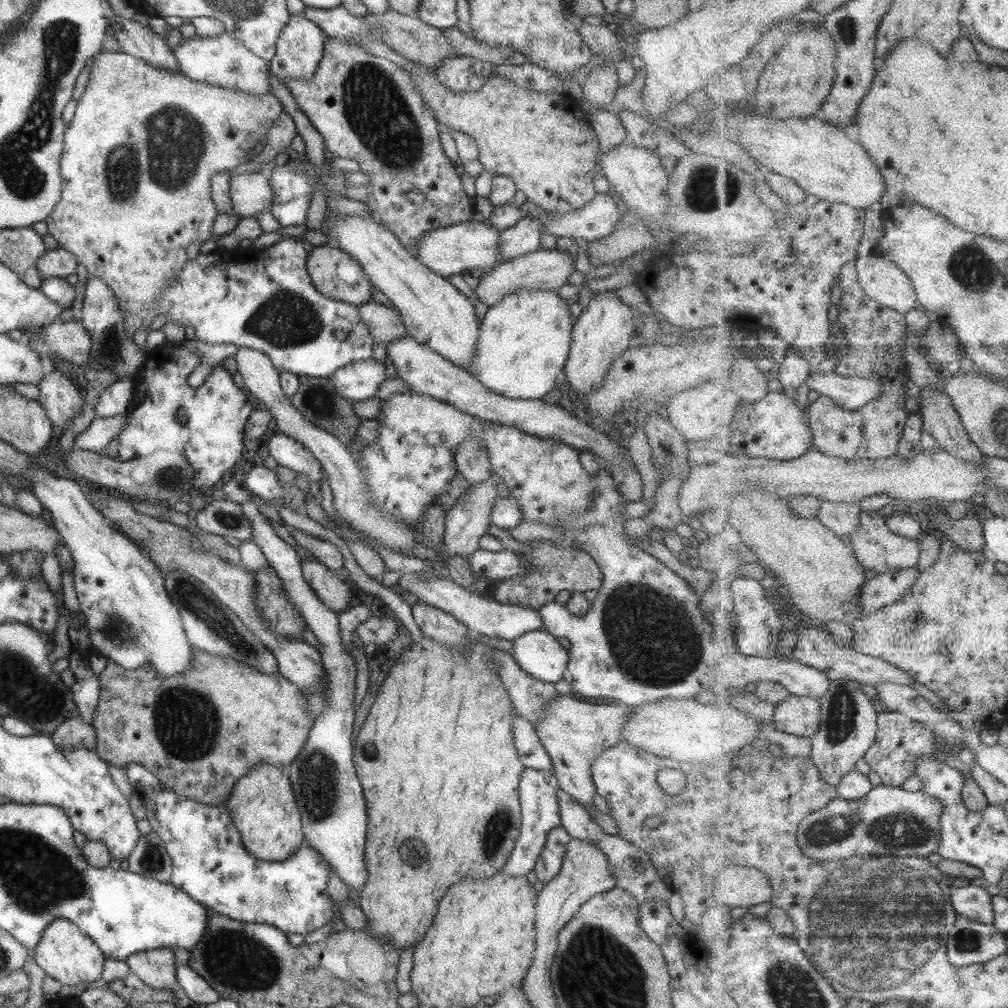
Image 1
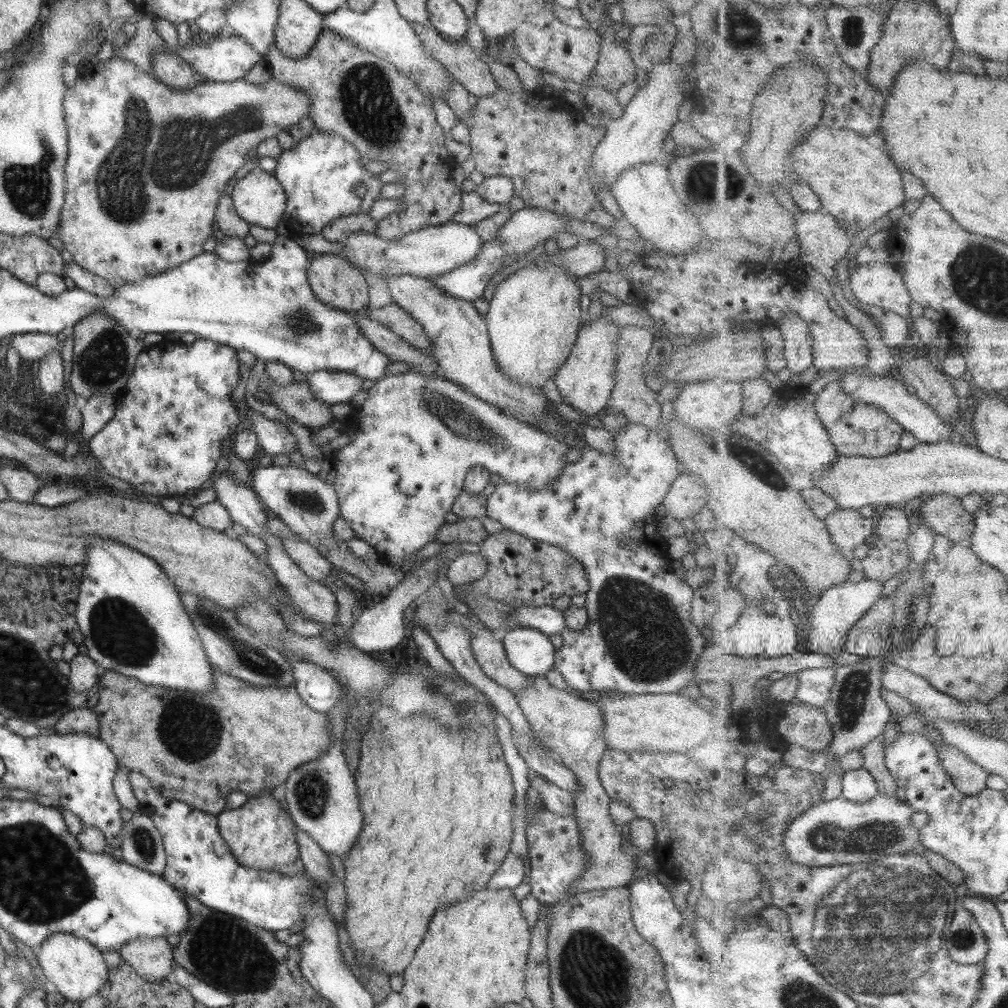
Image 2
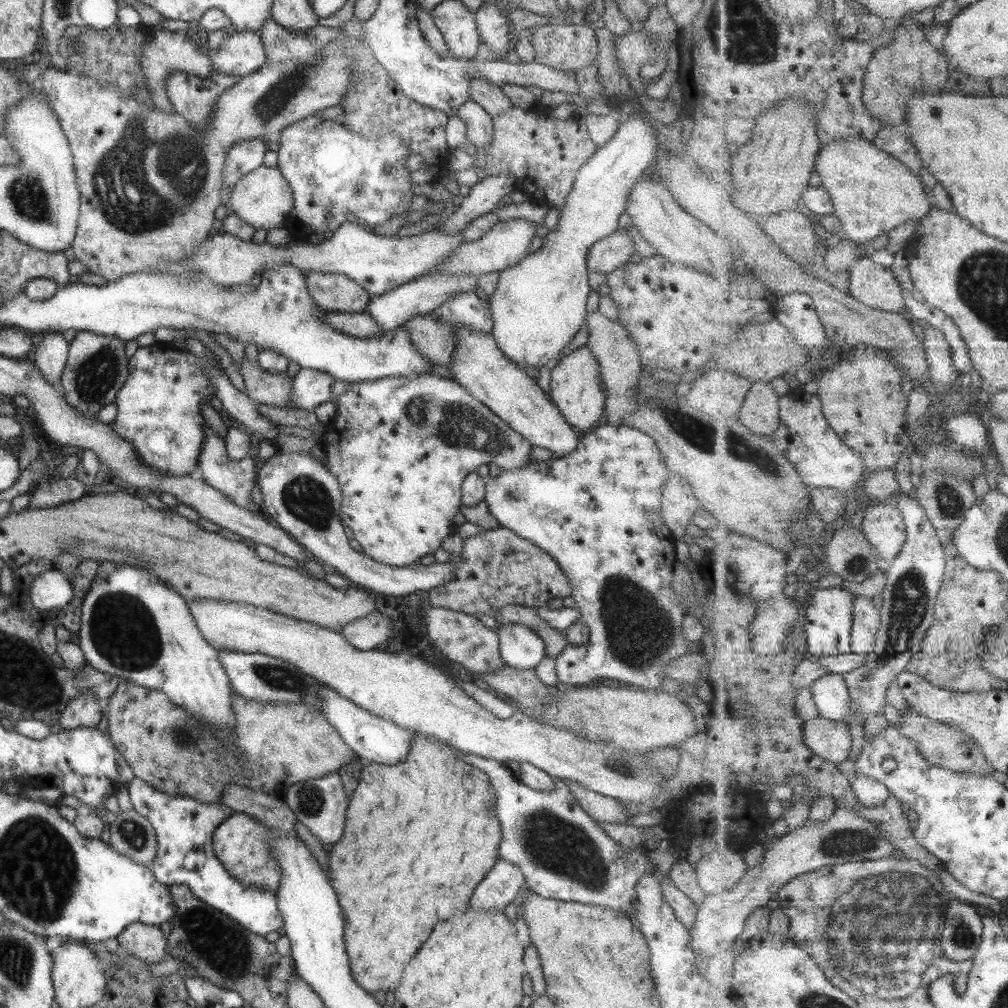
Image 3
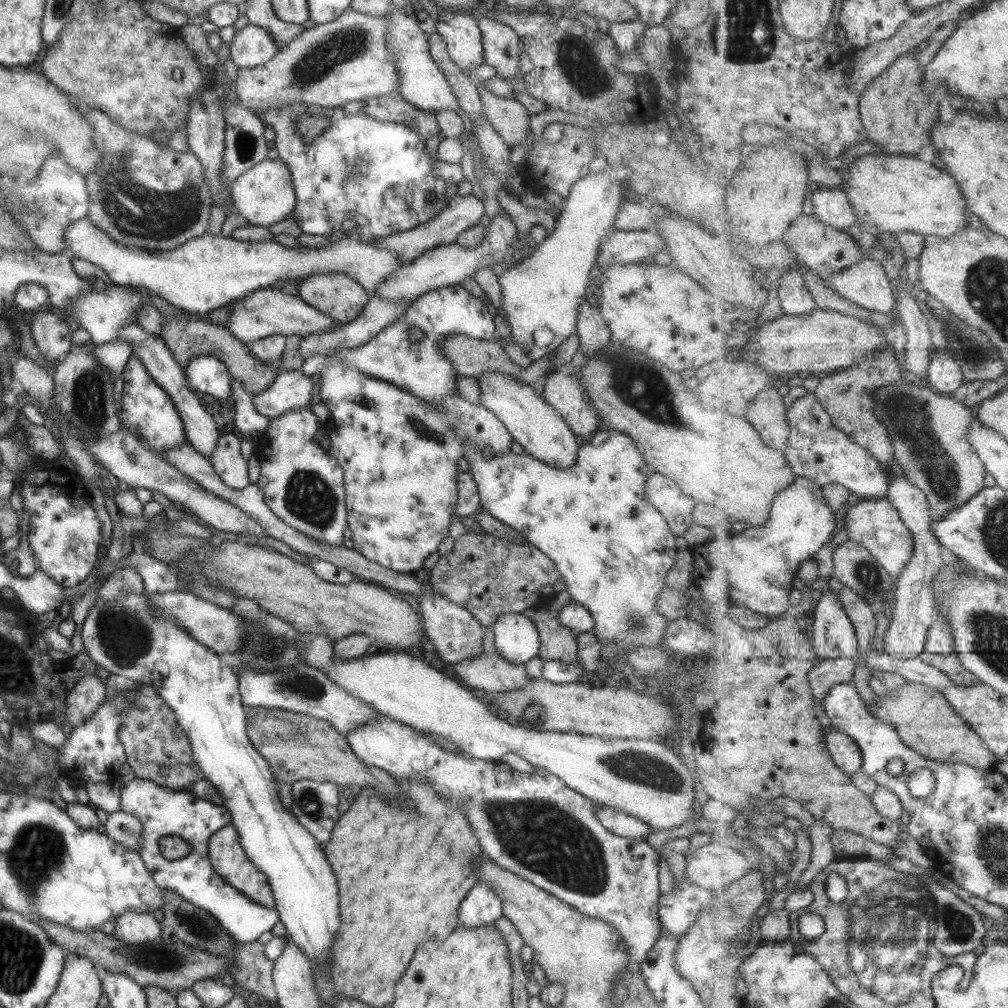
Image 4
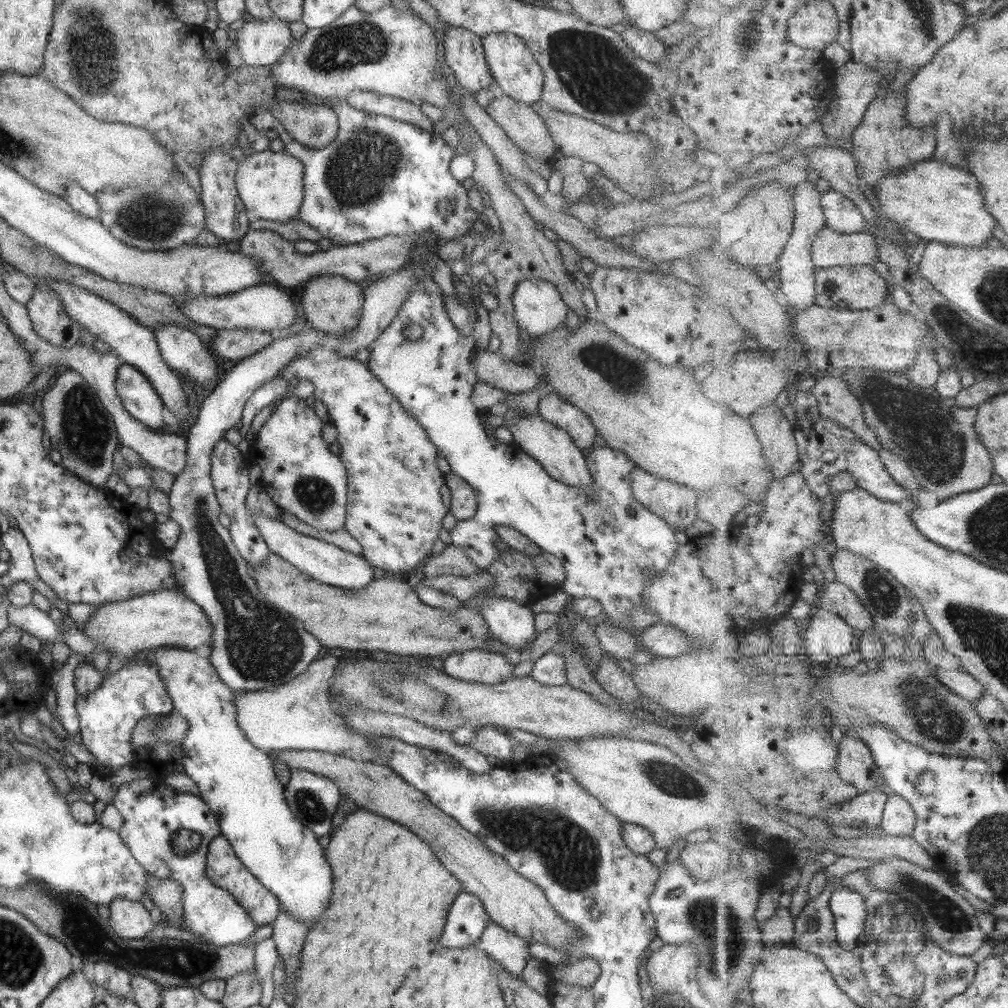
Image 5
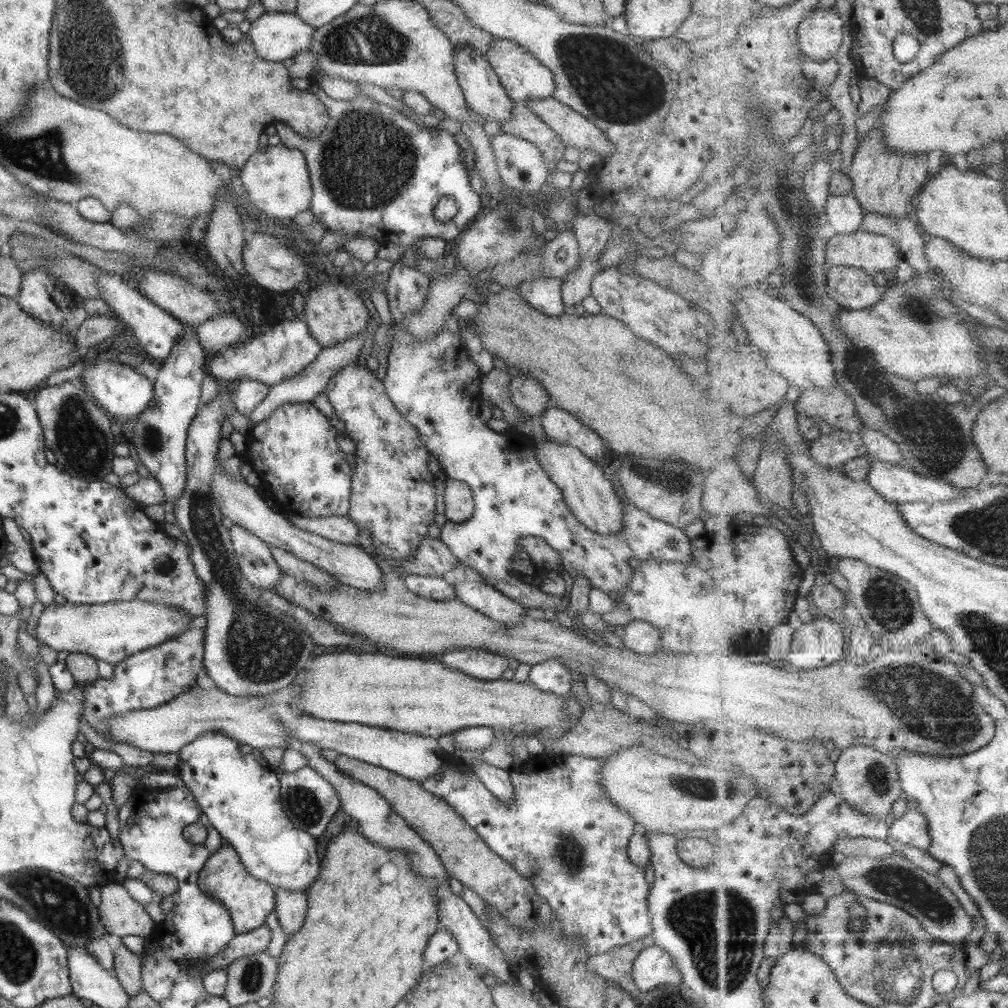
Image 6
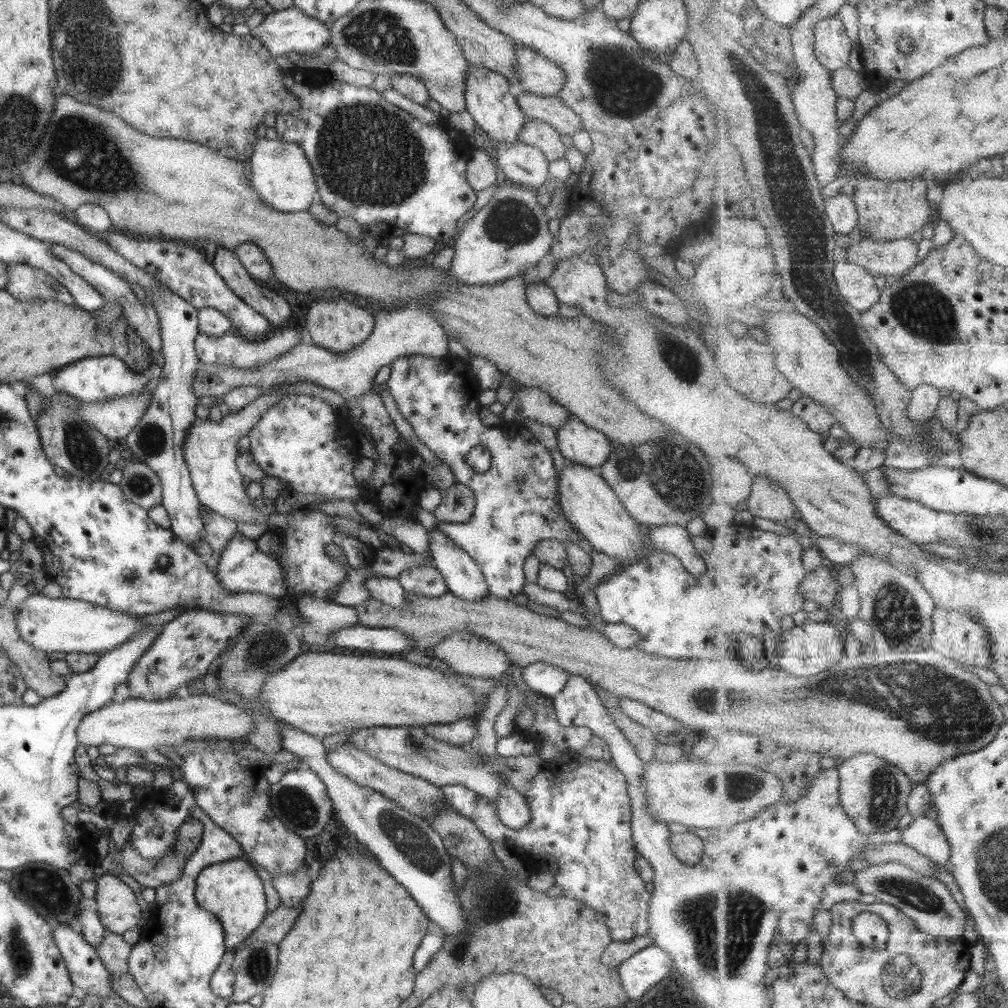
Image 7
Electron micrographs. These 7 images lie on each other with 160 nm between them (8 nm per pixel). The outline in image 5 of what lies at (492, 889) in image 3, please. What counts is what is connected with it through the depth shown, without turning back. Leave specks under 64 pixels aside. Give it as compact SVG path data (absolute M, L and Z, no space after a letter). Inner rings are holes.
M461 890L452 902L438 943L447 948L475 944L490 921L481 901L474 894Z

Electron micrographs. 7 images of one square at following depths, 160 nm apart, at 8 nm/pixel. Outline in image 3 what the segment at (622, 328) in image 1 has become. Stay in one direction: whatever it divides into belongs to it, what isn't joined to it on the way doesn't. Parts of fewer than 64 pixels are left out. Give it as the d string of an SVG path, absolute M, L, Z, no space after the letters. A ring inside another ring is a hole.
M587 345L558 360L550 371L551 402L559 409L564 419L581 433L592 430L601 423L604 412L603 384L600 380L599 366Z

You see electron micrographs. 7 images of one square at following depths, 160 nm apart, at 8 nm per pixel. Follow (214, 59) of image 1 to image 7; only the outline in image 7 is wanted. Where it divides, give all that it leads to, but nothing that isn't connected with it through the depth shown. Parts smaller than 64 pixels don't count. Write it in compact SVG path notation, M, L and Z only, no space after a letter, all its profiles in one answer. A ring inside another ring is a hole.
M294 6L280 11L272 11L264 17L261 24L250 29L250 35L258 40L273 57L284 56L287 52L313 55L320 46L327 44L329 24L307 17Z

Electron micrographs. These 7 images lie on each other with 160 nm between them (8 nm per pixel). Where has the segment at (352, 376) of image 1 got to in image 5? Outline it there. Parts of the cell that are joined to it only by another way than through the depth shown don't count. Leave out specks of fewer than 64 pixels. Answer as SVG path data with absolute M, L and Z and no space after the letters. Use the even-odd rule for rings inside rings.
M275 377L273 380L262 384L245 401L242 417L240 418L242 426L238 430L241 441L235 446L239 453L245 454L249 450L250 445L248 445L245 439L245 433L251 420L253 420L253 416L255 416L261 408L269 406L273 400L284 398L284 394L287 394L287 390L289 390L289 382L287 381L287 378Z

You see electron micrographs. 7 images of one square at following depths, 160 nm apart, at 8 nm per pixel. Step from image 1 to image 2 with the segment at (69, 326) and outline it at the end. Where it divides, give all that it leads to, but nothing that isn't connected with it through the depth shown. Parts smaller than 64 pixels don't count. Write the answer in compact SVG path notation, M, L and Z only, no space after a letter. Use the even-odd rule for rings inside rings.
M27 333L11 336L11 348L26 361L41 361L51 351L59 351L61 342L55 335Z

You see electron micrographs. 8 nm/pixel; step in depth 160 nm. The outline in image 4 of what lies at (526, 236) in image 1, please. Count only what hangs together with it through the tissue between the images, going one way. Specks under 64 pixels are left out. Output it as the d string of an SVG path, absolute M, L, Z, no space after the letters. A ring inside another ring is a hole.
M373 295L361 309L360 315L348 323L343 323L337 328L330 328L317 334L309 334L303 337L298 353L301 362L305 362L311 356L325 356L335 350L353 350L370 341L380 330L383 330L388 324L393 324L406 310L408 304L387 302L383 298Z

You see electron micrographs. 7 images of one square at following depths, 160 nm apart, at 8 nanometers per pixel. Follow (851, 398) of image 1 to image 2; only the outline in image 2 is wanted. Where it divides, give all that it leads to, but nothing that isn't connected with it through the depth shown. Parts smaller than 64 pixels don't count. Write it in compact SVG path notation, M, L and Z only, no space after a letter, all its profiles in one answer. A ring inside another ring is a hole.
M849 370L844 372L840 384L843 390L856 400L856 404L863 402L881 407L899 421L905 431L911 433L921 443L955 439L954 425L945 424L934 408L923 402L916 394L909 394L905 387L906 383L896 374L879 377L871 376L863 370Z

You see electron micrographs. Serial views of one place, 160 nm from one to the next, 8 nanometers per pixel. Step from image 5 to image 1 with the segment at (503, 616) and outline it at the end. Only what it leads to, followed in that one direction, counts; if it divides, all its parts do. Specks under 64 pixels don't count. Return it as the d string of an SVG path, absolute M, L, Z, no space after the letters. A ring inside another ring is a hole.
M531 630L513 641L512 657L521 670L547 683L562 679L567 668L568 652L555 637L543 630Z

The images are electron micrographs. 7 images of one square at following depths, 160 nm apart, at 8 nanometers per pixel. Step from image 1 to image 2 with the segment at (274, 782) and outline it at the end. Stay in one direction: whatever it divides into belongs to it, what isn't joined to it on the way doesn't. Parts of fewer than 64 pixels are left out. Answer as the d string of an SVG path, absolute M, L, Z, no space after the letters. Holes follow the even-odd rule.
M263 789L239 808L223 809L216 819L221 840L231 849L241 866L275 871L287 876L300 875L305 871L293 834L293 819L285 806L273 797L271 789Z

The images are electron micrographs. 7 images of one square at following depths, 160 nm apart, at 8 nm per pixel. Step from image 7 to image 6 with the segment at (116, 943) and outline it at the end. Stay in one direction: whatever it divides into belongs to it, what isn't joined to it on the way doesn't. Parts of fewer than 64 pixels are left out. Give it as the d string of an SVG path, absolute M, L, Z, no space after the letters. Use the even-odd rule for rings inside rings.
M122 944L112 952L113 955L113 974L117 983L128 994L135 996L140 990L141 985L141 961L138 955L129 951Z

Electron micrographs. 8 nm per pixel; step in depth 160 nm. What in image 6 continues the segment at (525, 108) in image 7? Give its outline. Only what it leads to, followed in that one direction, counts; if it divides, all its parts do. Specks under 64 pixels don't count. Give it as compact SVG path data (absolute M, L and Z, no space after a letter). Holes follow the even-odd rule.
M549 96L537 101L521 102L566 144L575 146L579 151L591 150L599 156L612 154L612 142L591 121L573 112L562 102Z

